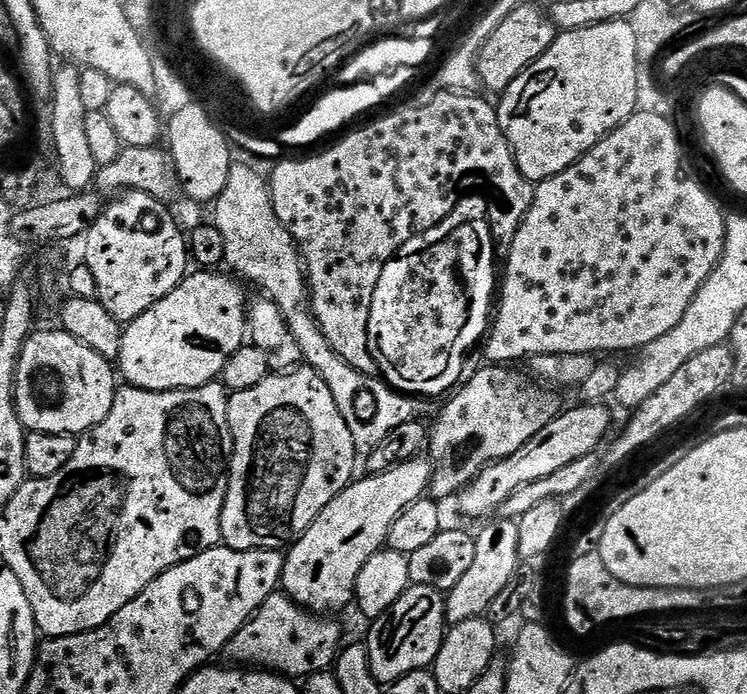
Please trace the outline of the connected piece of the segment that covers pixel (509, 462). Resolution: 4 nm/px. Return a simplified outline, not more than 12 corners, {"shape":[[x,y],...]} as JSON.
{"shape":[[604,404],[561,411],[522,450],[456,493],[483,521],[526,482],[593,455],[612,424]]}

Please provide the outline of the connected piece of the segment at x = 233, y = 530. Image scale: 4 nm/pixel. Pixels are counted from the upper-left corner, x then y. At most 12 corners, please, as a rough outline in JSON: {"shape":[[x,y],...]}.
{"shape":[[314,369],[229,395],[220,538],[280,550],[357,475]]}

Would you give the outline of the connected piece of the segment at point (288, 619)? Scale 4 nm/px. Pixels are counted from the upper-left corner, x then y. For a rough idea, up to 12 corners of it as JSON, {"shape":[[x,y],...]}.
{"shape":[[277,590],[223,655],[289,678],[335,665],[335,619]]}

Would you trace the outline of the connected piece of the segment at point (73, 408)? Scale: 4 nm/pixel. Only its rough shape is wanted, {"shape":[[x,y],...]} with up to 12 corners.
{"shape":[[63,330],[16,360],[28,432],[79,437],[110,414],[118,372]]}

